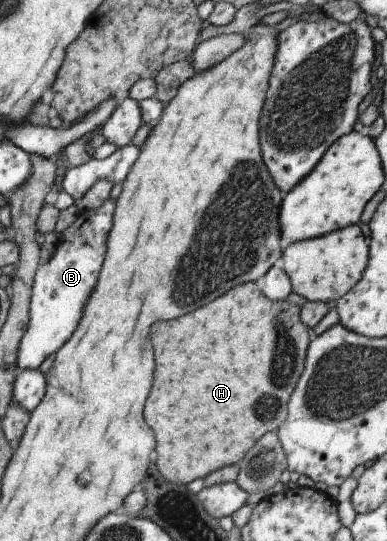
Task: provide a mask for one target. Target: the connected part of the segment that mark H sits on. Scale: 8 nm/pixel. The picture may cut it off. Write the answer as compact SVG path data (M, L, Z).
M243 283L237 285L233 289L229 289L227 293L223 293L221 297L217 297L215 301L179 317L173 321L165 321L165 323L153 323L153 327L149 329L149 341L153 345L153 357L155 357L155 373L153 373L153 387L149 391L149 397L145 401L145 409L143 409L143 417L145 423L149 425L149 429L155 433L155 453L157 453L157 469L161 473L161 477L169 483L185 483L188 484L195 479L205 478L207 473L225 467L225 465L233 465L240 462L245 451L253 447L255 441L269 431L276 431L279 425L285 419L285 409L289 395L297 384L297 379L303 371L304 360L306 357L307 345L309 344L309 328L307 328L301 319L299 319L299 308L293 303L289 303L286 299L272 301L267 299L255 283Z

